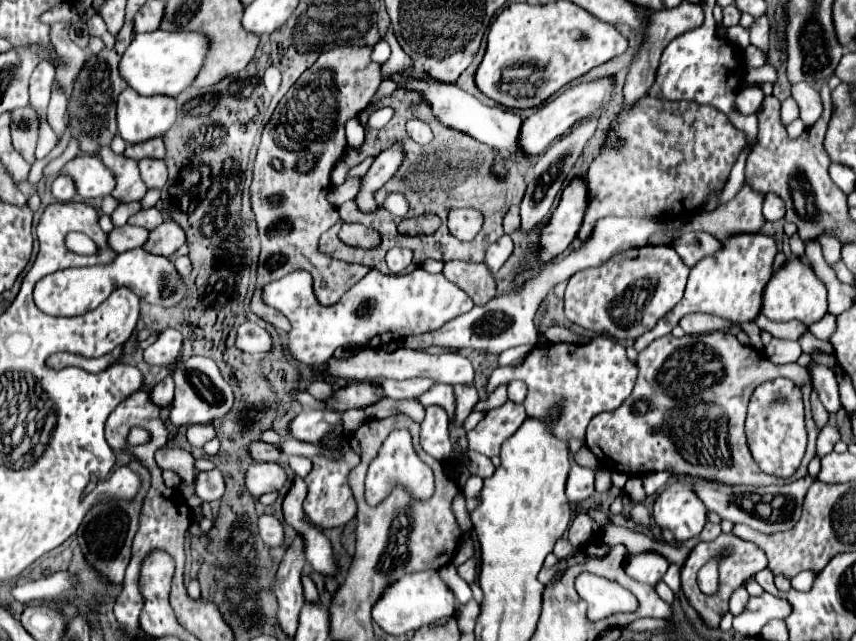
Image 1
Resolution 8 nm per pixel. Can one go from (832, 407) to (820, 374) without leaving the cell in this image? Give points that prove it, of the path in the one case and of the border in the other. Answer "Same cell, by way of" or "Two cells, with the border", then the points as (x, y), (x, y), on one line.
Same cell, by way of (833, 404), (829, 382)

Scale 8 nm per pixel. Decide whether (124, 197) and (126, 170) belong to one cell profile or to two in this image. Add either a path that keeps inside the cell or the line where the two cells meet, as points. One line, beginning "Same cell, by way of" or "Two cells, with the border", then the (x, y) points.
Same cell, by way of (125, 184)

